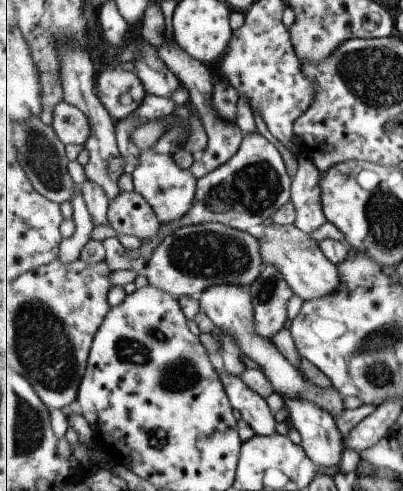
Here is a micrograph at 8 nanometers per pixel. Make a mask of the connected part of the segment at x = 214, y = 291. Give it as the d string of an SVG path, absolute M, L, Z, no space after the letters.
M232 284L210 286L208 290L202 292L199 301L201 310L212 318L215 326L220 328L222 333L226 332L228 336L236 338L240 348L244 350L244 354L256 362L264 374L270 378L272 386L274 386L274 393L277 393L282 398L298 398L298 400L304 398L308 402L314 402L322 410L330 412L334 417L342 414L347 409L344 406L344 396L340 394L336 387L320 388L320 386L316 386L308 378L304 378L302 372L286 358L285 354L278 350L273 340L262 338L258 334L256 324L254 324L256 320L254 320L253 296L248 287L242 286L242 284L236 284L236 286Z

